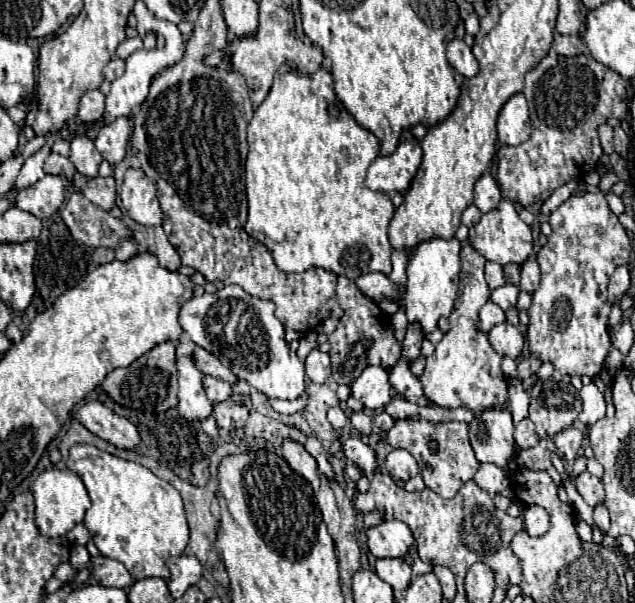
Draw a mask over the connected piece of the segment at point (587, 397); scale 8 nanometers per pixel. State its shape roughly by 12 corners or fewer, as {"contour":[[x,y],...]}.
{"contour":[[594,382],[580,390],[584,408],[582,426],[594,424],[606,414],[604,396]]}

